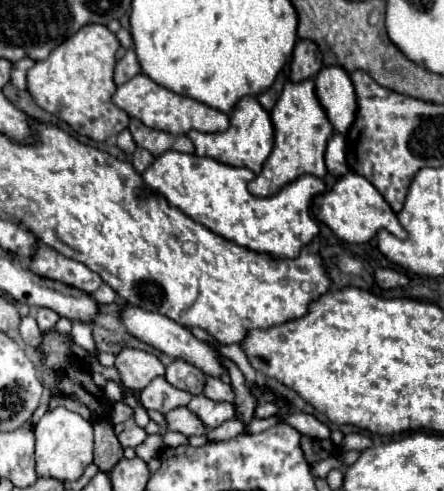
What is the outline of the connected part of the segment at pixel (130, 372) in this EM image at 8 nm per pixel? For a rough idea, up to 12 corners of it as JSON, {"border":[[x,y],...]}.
{"border":[[124,348],[116,356],[122,386],[140,392],[164,376],[154,354]]}

